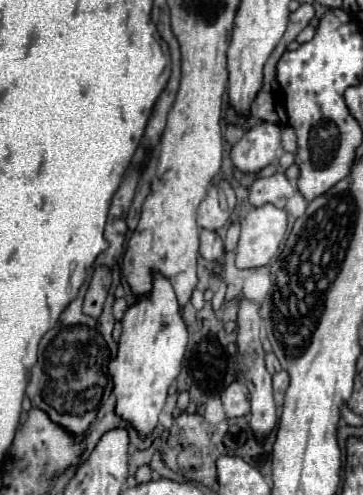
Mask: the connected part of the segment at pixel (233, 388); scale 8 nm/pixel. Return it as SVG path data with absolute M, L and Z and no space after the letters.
M233 381L225 389L221 401L227 417L245 417L249 413L249 391L239 381Z

